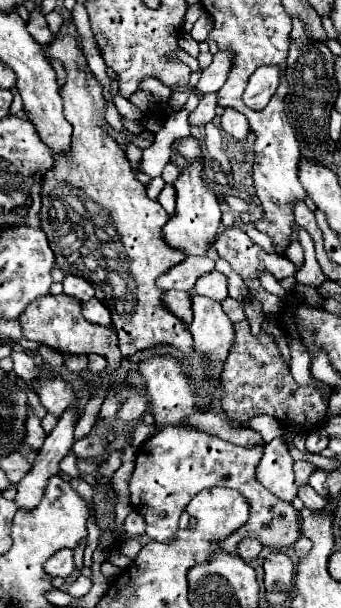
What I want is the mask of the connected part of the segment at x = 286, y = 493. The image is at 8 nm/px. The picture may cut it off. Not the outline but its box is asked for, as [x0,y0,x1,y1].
[257,438,297,502]

